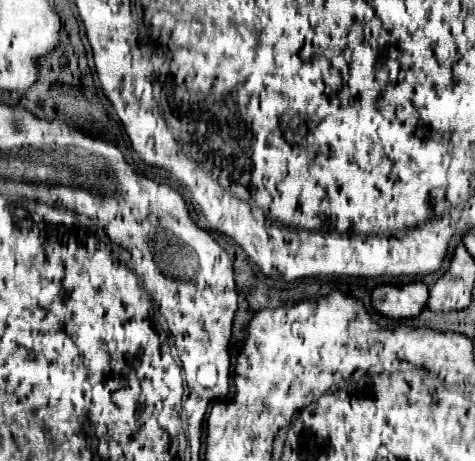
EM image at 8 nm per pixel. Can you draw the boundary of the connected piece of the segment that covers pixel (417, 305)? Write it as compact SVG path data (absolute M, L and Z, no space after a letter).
M422 282L382 284L372 290L372 308L390 320L418 316L428 300L428 288Z

